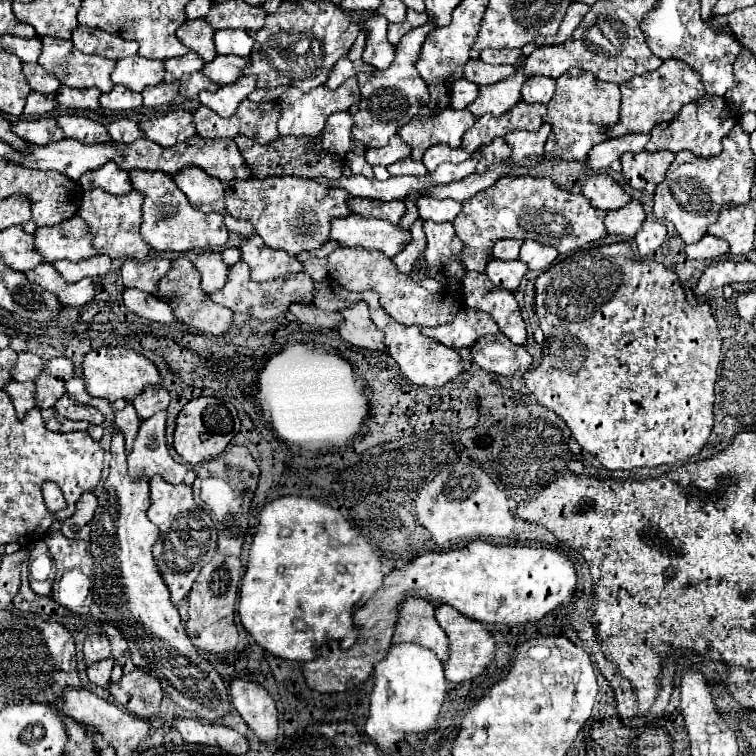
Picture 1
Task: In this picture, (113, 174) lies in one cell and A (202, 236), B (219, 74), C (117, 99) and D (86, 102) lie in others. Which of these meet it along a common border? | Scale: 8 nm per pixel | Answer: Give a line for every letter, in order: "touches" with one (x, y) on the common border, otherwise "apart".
A: touches (130, 180)
B: apart
C: apart
D: apart

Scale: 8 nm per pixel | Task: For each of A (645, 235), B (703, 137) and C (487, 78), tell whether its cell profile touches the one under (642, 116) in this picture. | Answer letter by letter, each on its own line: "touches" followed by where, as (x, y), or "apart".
A: apart
B: touches (678, 113)
C: apart

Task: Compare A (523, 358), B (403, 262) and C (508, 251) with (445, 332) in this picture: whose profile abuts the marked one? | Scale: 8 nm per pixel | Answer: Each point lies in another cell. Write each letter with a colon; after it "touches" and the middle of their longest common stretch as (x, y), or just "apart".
A: touches (485, 335)
B: apart
C: apart

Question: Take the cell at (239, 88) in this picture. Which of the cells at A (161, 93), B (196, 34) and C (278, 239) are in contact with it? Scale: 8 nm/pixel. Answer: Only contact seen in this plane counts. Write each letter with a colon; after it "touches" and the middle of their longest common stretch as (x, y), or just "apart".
A: apart
B: apart
C: apart

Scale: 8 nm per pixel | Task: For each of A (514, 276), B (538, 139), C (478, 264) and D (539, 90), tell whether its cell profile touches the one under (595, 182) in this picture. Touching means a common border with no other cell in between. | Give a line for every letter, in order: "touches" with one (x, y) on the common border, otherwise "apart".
A: apart
B: apart
C: touches (589, 201)
D: apart

